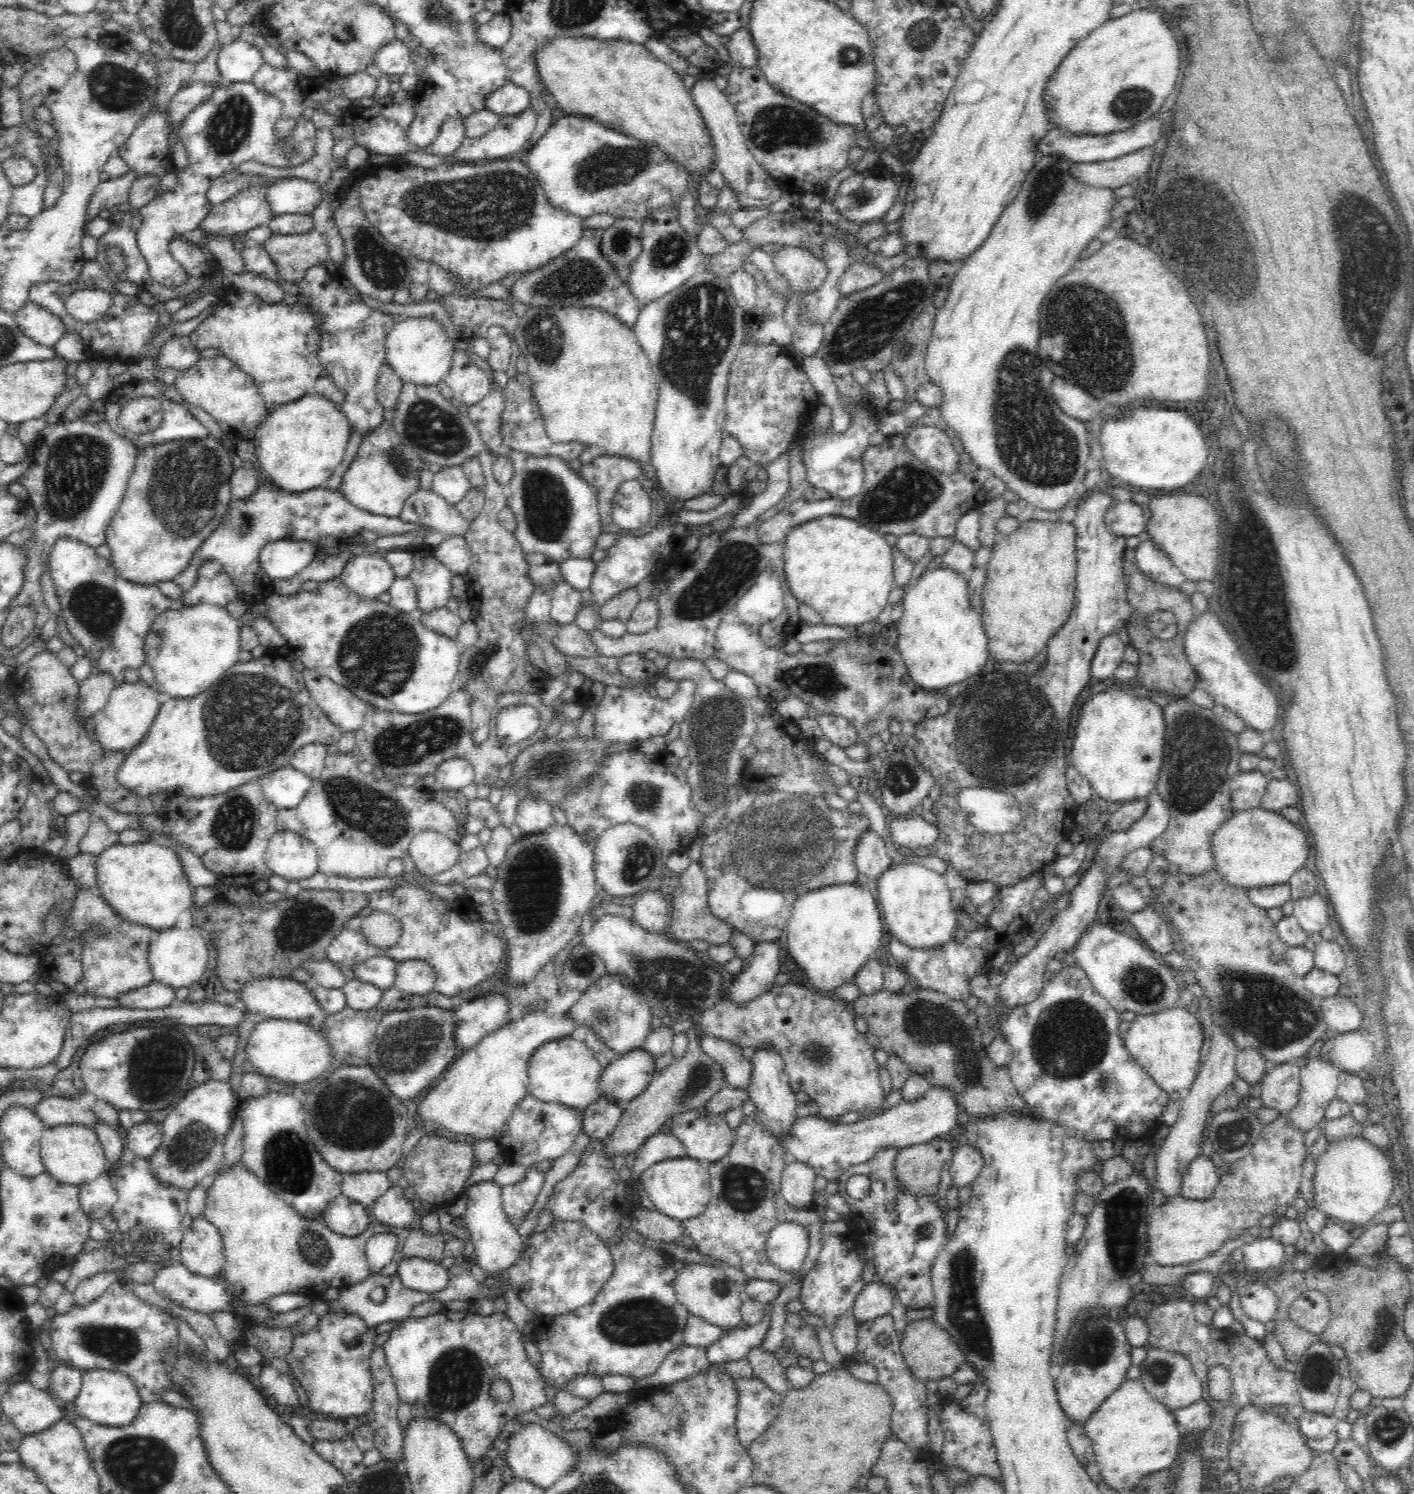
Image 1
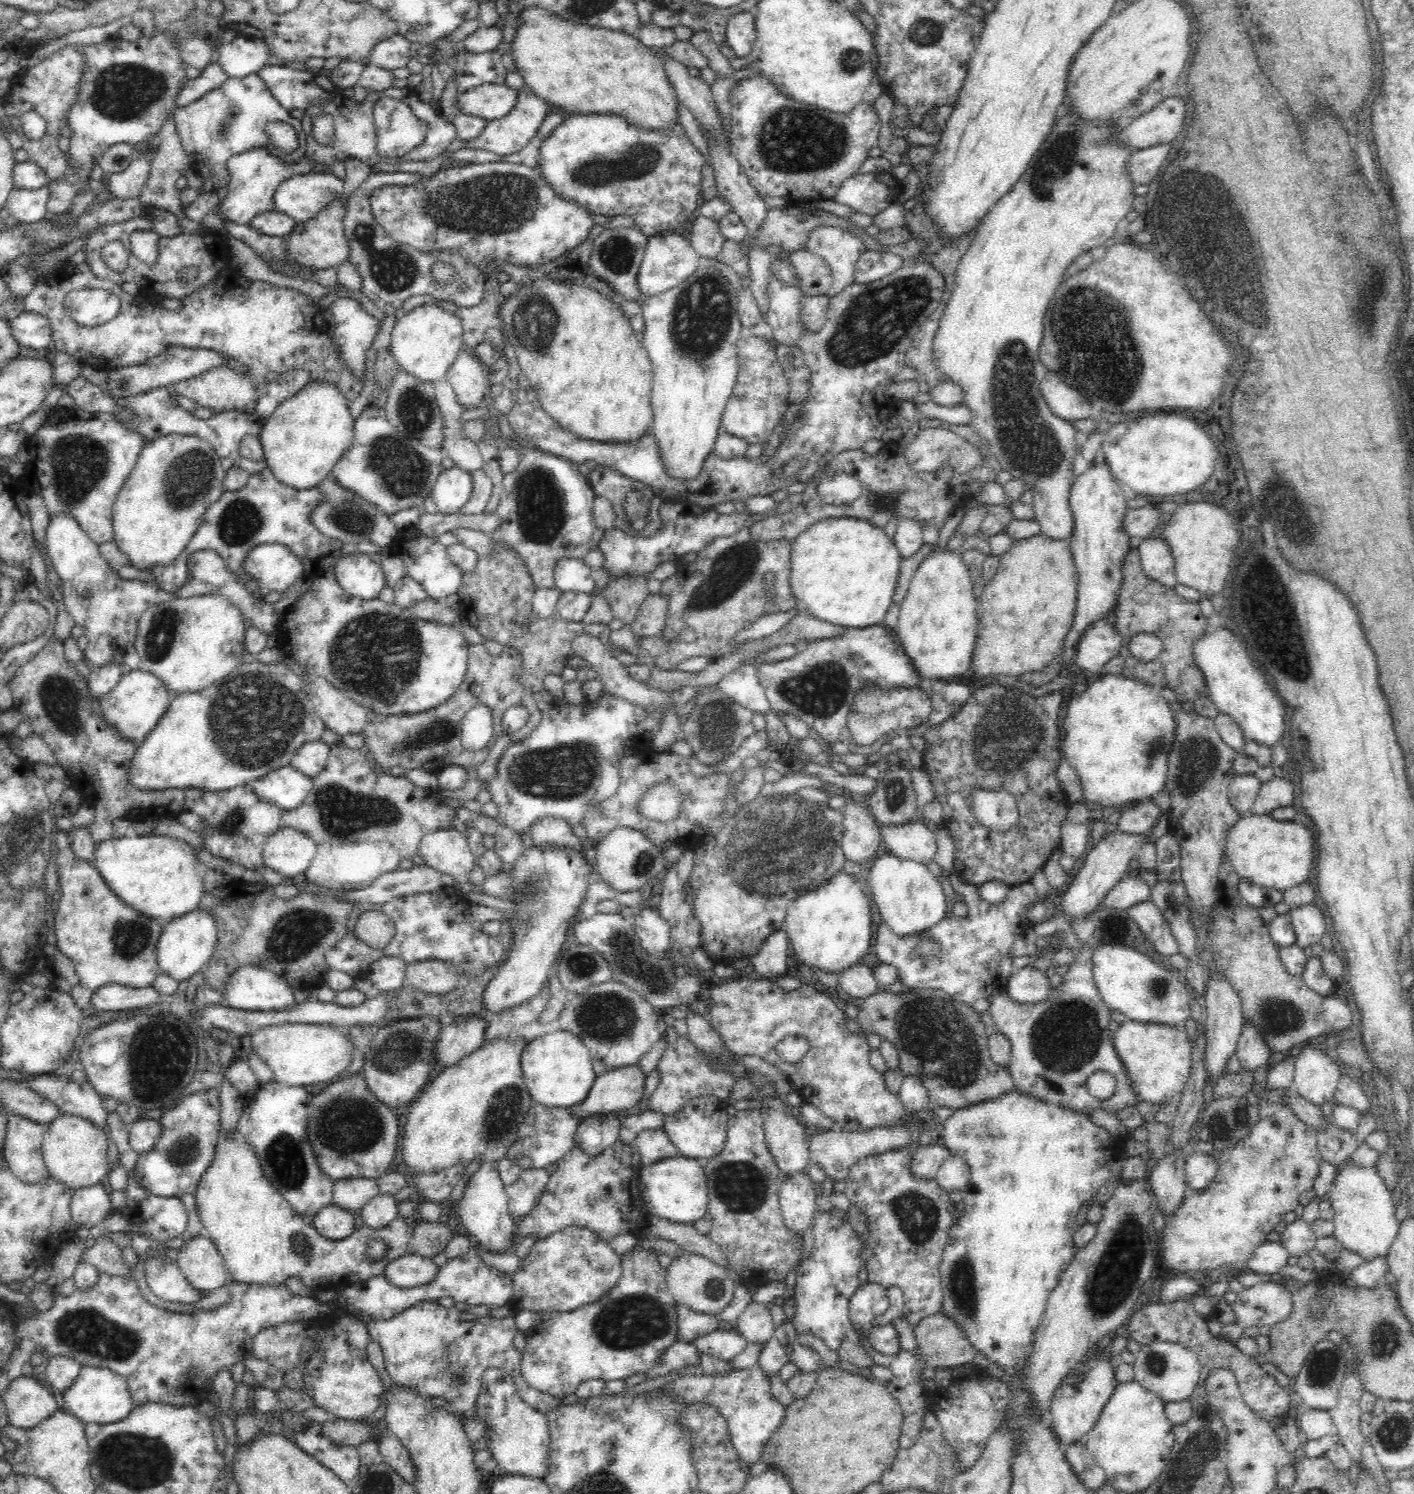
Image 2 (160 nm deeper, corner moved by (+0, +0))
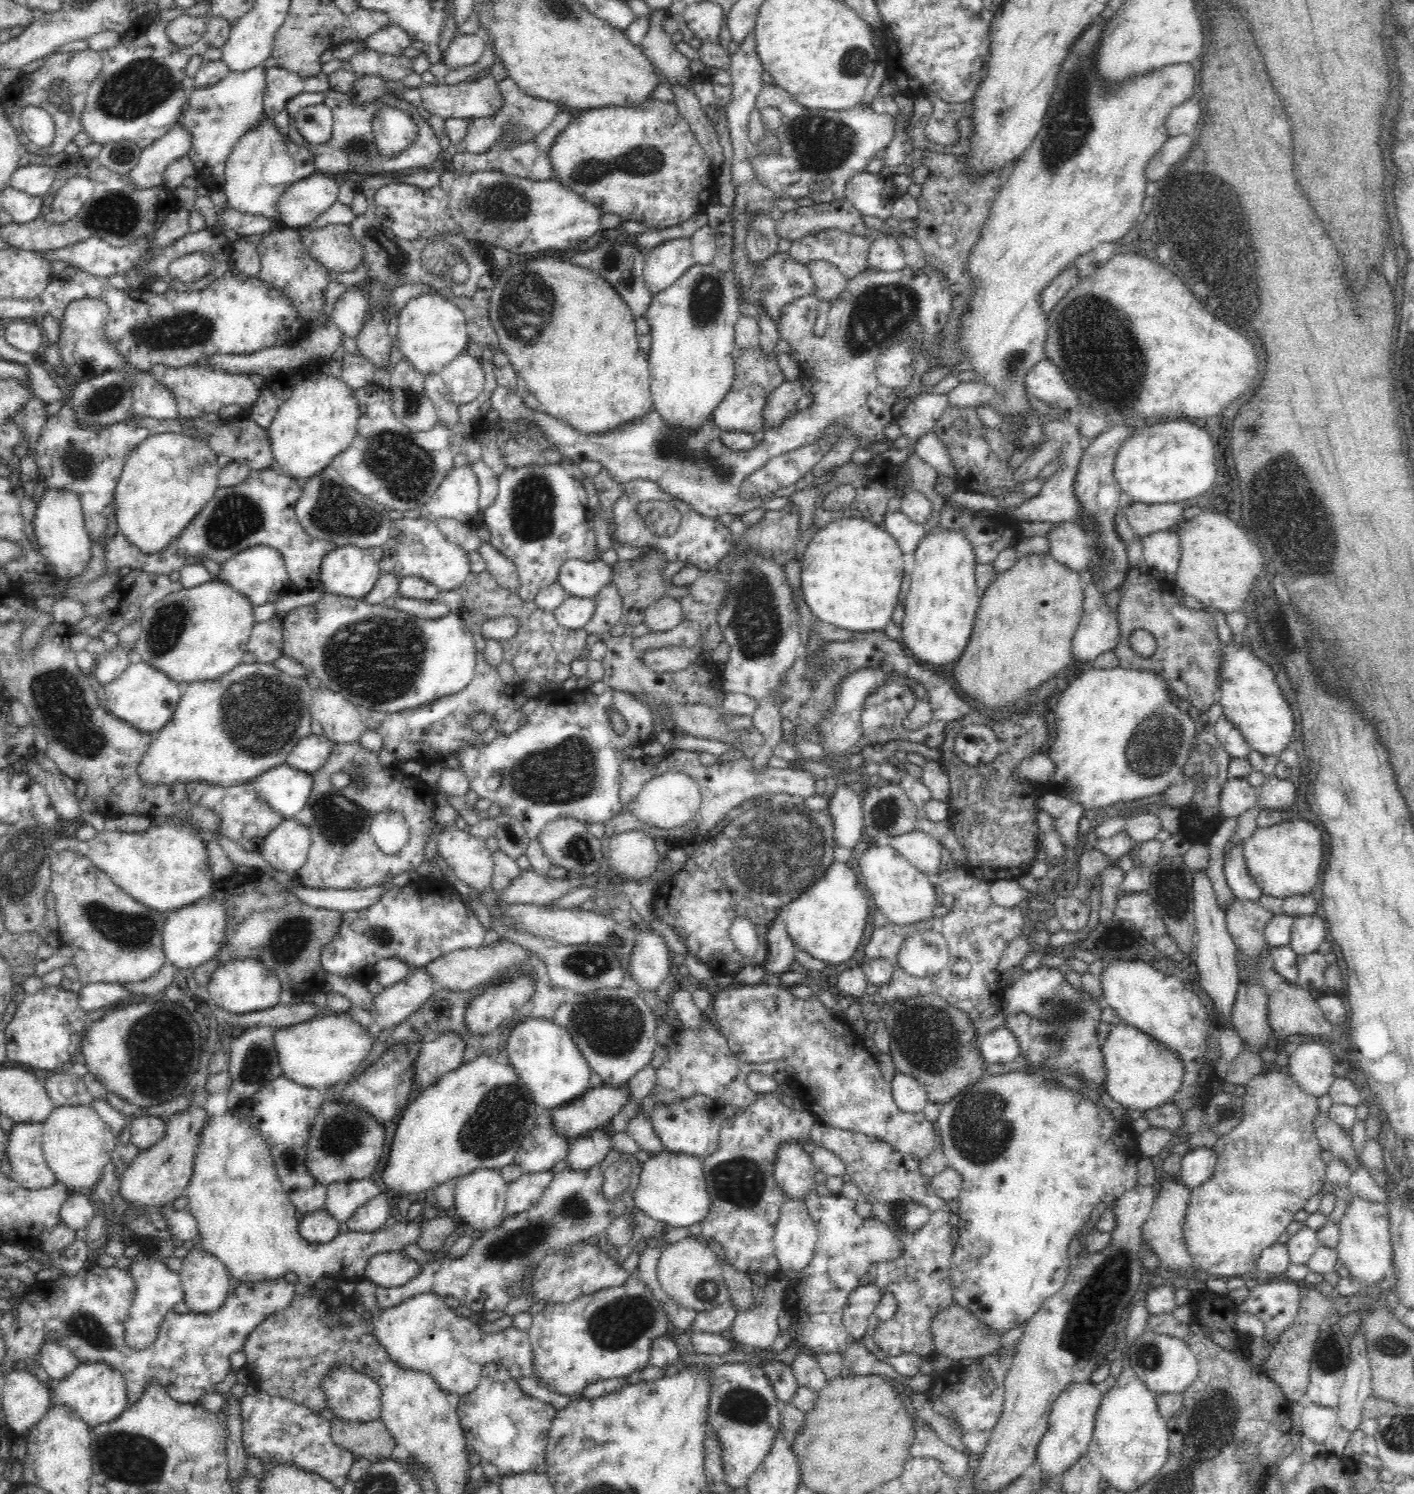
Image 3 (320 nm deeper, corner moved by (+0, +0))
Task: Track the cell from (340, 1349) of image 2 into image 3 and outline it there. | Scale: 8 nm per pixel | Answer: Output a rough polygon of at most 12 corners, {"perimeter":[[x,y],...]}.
{"perimeter":[[342,1365],[321,1387],[337,1418],[358,1423],[380,1418],[374,1379]]}

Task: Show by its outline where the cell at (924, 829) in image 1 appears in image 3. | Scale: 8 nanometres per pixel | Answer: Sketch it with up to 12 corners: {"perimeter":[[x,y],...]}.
{"perimeter":[[914,829],[887,841],[918,871],[941,871],[942,846]]}

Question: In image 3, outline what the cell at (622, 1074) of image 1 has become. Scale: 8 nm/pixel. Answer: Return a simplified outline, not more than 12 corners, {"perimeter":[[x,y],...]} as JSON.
{"perimeter":[[600,1086],[549,1110],[556,1133],[574,1139],[609,1121],[627,1086]]}

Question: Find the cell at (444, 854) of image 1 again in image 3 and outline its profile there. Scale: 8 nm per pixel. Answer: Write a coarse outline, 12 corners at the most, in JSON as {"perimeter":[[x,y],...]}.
{"perimeter":[[472,830],[437,836],[452,877],[492,892],[493,852]]}

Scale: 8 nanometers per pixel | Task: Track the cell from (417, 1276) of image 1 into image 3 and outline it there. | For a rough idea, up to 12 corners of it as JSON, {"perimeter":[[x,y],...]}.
{"perimeter":[[402,1252],[368,1258],[362,1276],[376,1285],[406,1284],[420,1265]]}

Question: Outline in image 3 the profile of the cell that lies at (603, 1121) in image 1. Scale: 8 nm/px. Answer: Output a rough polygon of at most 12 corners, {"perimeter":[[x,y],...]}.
{"perimeter":[[592,1129],[570,1141],[567,1166],[585,1171],[612,1149],[611,1130]]}

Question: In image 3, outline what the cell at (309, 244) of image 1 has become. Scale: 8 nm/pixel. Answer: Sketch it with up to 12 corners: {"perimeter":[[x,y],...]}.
{"perimeter":[[350,225],[298,228],[302,244],[330,274],[364,262]]}

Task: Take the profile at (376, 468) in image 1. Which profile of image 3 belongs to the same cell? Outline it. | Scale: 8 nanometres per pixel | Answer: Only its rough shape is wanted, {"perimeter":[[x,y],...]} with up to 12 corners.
{"perimeter":[[497,386],[412,432],[392,393],[355,391],[350,446],[331,460],[351,490],[387,511],[419,510],[486,430]]}

